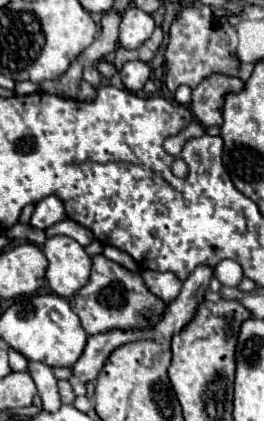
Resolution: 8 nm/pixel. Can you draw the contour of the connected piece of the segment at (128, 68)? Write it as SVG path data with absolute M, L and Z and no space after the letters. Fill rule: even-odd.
M137 60L135 62L127 62L119 72L125 88L131 90L131 92L141 90L143 84L149 80L149 74L151 74L149 66L145 62L137 62Z

